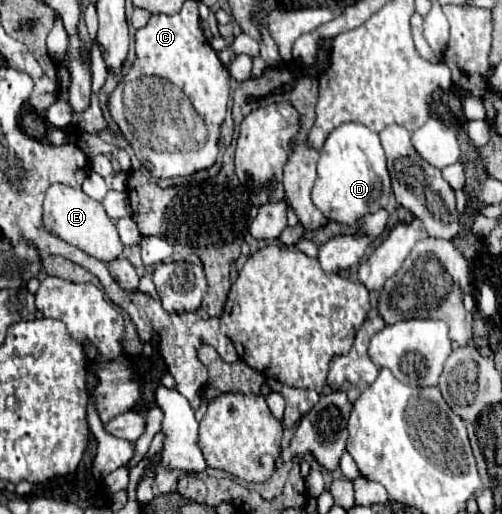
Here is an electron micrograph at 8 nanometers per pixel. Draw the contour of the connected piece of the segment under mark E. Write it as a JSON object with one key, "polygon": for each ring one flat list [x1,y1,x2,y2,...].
{"polygon":[[51,184,51,188,45,194,43,220,49,232,55,232,69,244,81,248,89,256,99,258,103,262,111,262,123,252,123,244,117,234,117,228,113,220,107,216,103,204,89,198,81,188,73,188,67,184]]}

